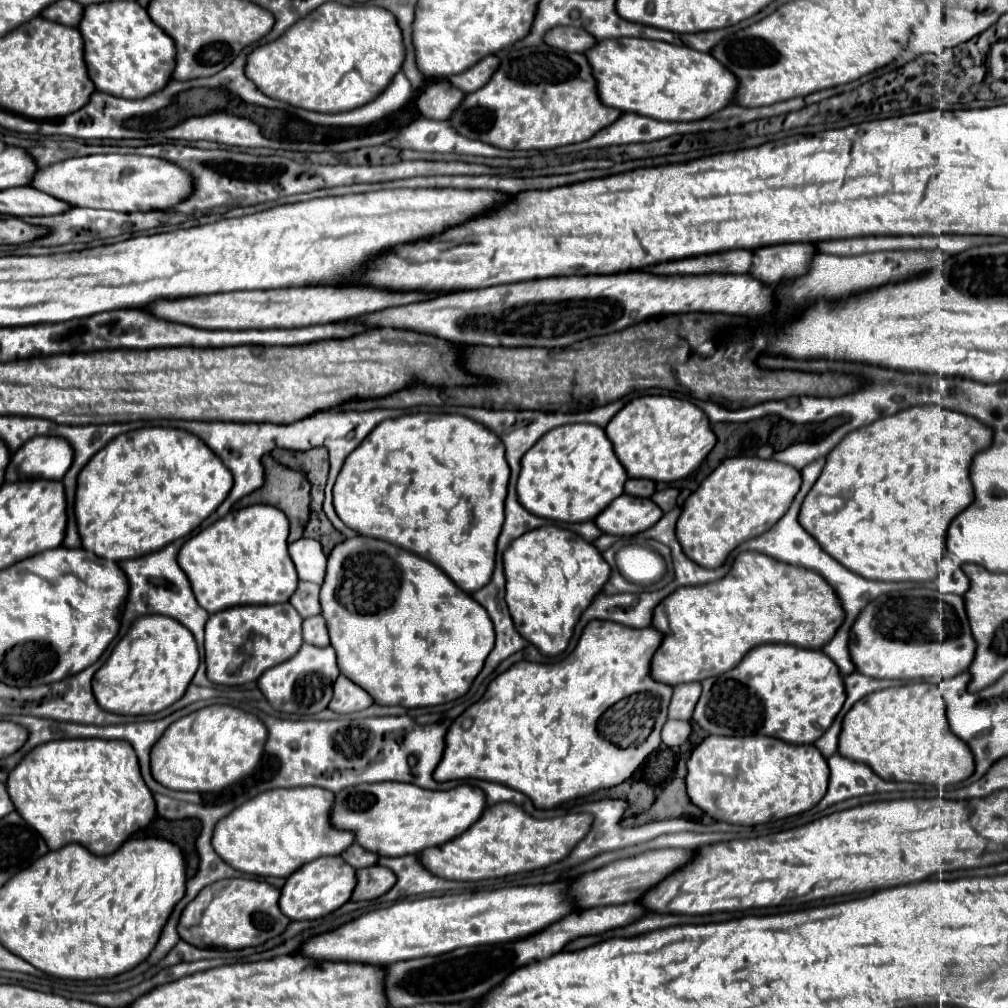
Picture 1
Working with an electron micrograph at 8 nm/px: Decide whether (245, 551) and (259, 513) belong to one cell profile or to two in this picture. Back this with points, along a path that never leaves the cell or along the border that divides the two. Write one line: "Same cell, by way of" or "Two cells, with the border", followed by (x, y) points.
Same cell, by way of (249, 539)

